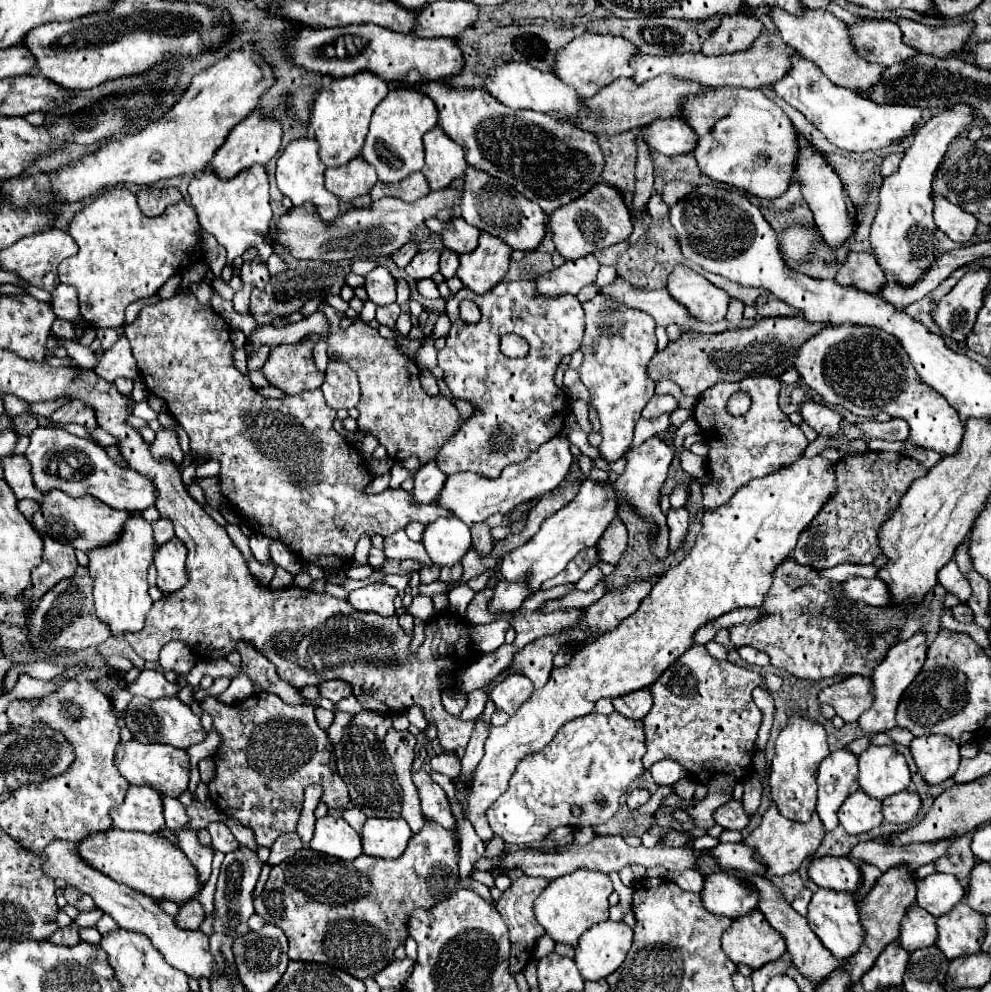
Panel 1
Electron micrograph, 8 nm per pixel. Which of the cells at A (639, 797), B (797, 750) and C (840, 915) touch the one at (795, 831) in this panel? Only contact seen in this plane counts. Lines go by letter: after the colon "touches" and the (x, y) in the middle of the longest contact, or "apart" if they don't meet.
A: apart
B: touches (789, 818)
C: apart

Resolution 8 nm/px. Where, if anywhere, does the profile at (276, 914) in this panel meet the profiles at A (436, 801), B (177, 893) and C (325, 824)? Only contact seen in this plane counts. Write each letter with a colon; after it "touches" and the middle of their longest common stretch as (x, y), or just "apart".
A: touches (441, 825)
B: apart
C: touches (334, 856)

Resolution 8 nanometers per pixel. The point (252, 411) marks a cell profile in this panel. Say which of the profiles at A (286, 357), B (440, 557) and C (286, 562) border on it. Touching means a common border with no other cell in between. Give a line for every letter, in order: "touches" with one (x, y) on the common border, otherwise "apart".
A: touches (303, 391)
B: touches (438, 518)
C: touches (289, 551)

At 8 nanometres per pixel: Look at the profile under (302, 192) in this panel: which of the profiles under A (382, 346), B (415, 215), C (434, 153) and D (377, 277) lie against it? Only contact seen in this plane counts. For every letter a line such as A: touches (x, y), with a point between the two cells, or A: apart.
A: apart
B: touches (314, 212)
C: apart
D: apart

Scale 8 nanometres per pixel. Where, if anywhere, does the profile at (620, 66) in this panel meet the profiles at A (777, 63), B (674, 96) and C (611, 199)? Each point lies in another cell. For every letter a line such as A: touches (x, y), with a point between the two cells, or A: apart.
A: touches (629, 64)
B: touches (607, 84)
C: apart

